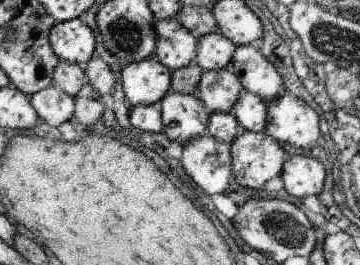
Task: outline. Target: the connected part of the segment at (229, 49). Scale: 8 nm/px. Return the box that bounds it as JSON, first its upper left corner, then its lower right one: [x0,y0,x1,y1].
[194,30,236,70]

